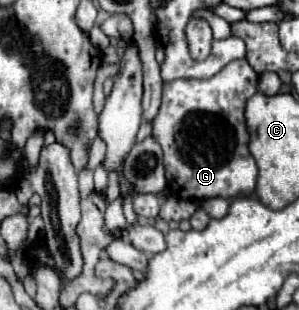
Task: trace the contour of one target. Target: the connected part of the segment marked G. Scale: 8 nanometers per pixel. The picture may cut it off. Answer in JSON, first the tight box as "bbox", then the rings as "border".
{"bbox":[152,60,258,200],"border":[[[242,60],[230,62],[216,76],[208,80],[172,80],[164,82],[162,106],[152,122],[152,136],[164,150],[164,168],[170,190],[178,198],[206,200],[206,198],[240,198],[250,196],[256,188],[258,166],[248,150],[250,132],[244,118],[244,108],[250,96],[258,92],[258,74]]]}

